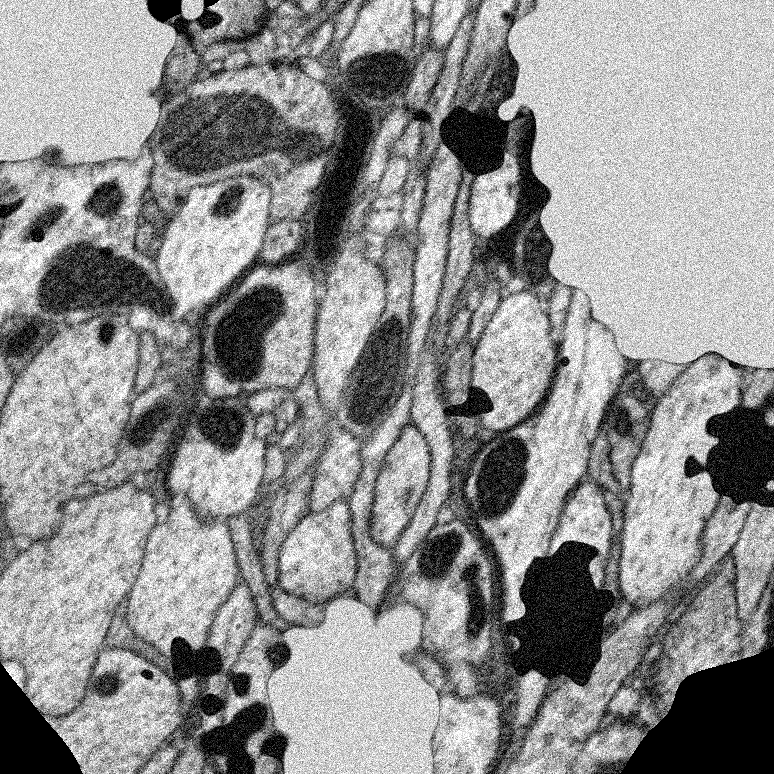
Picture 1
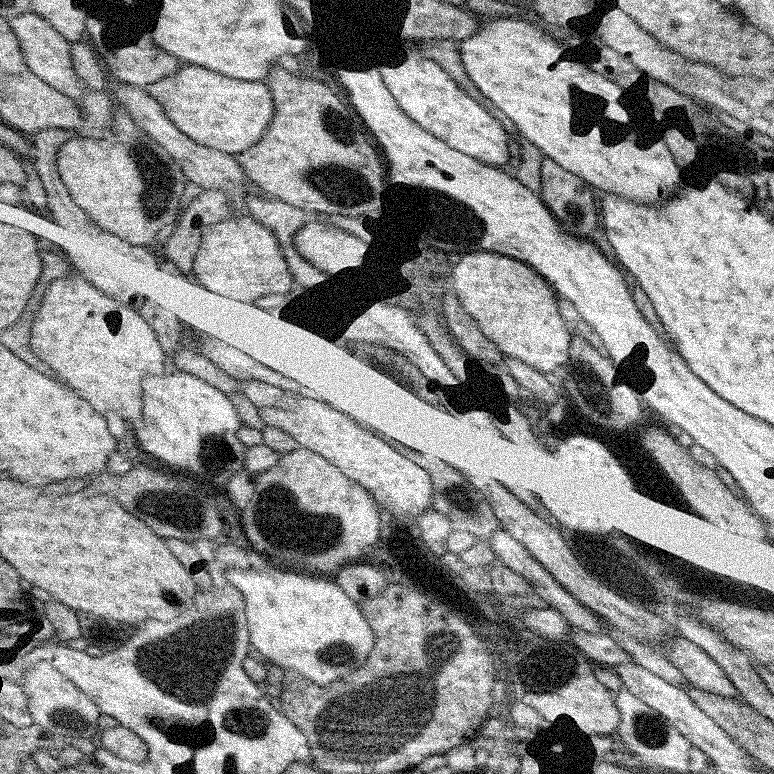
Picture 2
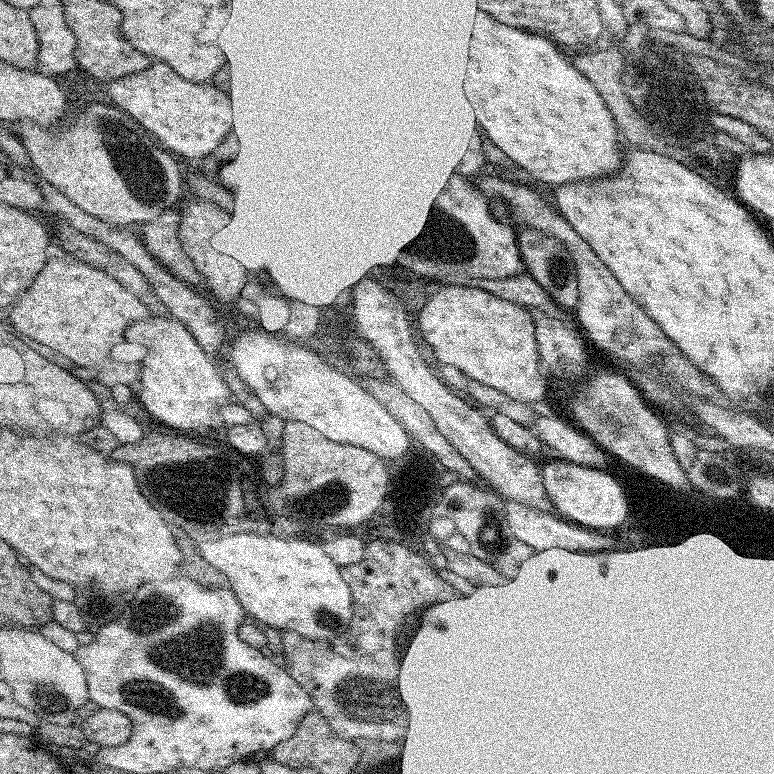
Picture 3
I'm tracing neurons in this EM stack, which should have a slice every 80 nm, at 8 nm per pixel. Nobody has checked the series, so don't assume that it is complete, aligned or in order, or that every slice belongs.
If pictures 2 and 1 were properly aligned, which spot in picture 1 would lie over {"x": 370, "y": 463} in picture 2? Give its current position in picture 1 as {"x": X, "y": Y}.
{"x": 344, "y": 340}

